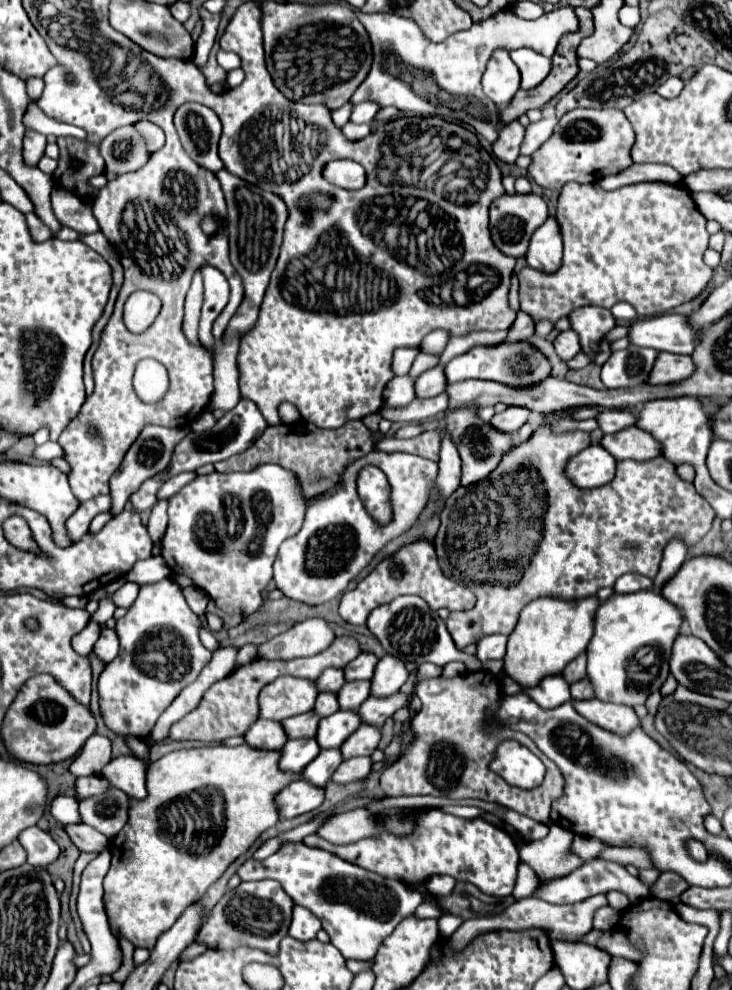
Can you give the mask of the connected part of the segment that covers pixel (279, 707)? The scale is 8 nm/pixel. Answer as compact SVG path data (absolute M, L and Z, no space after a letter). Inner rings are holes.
M280 676L260 690L260 718L280 722L284 718L310 712L316 696L318 692L314 682L294 676Z

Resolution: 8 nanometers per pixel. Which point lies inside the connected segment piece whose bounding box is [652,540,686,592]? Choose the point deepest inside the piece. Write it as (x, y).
(674, 554)

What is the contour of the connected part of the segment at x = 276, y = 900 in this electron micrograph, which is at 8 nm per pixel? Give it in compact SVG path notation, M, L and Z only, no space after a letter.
M256 880L242 882L238 888L228 890L220 902L210 910L204 924L198 930L196 940L206 944L208 948L258 948L268 954L276 954L280 948L280 940L288 934L288 926L292 920L292 898L280 888L276 880Z

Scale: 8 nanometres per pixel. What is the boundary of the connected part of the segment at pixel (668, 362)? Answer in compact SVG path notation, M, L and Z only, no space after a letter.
M658 352L654 368L648 376L648 384L672 384L688 378L694 372L690 356L676 356L670 352Z

